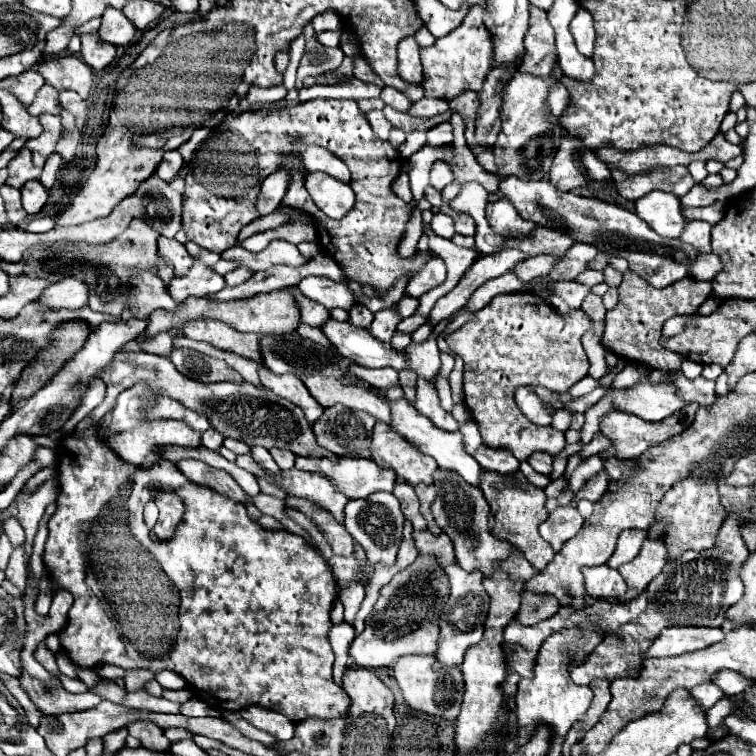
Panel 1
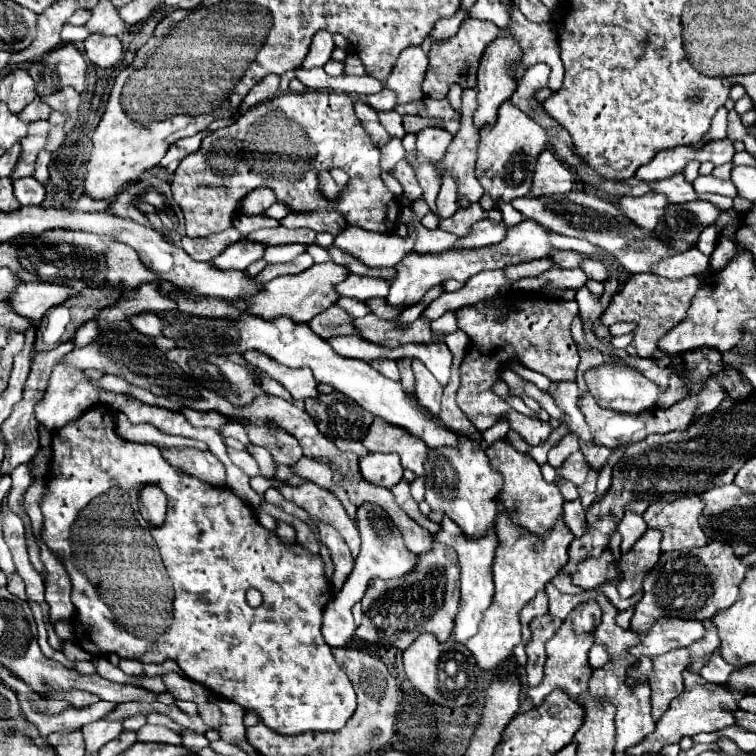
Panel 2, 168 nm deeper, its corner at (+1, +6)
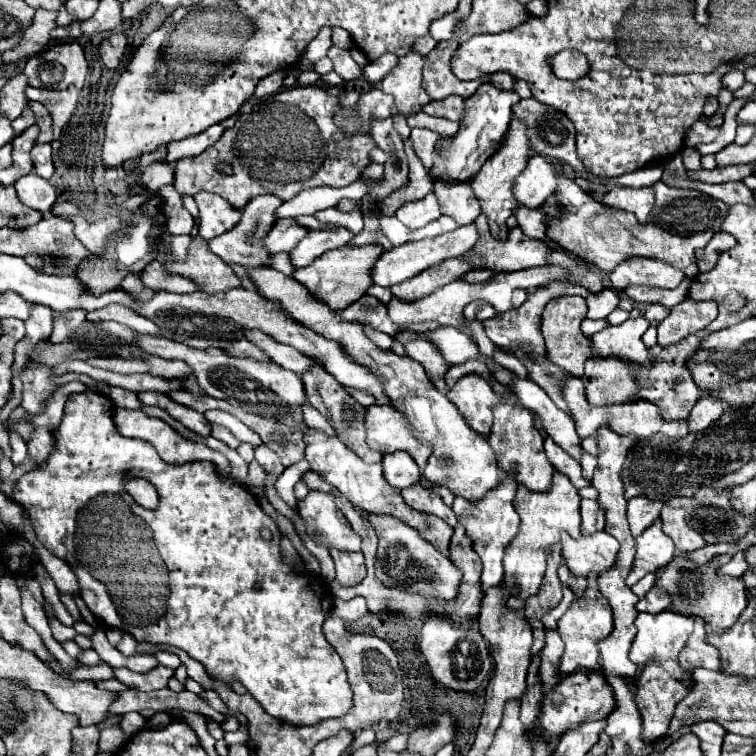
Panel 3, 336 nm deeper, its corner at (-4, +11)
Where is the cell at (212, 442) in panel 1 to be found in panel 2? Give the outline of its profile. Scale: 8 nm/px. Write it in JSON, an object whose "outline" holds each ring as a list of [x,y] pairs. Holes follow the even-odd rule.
{"outline":[[[227,423],[225,429],[219,429],[219,435],[221,435],[221,437],[235,437],[235,439],[239,439],[243,445],[249,443],[245,429],[243,429],[241,425],[237,425],[237,423]]]}

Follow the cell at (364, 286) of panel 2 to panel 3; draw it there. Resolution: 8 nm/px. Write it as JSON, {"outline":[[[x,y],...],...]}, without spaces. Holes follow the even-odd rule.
{"outline":[[[468,224],[468,226],[460,226],[454,232],[446,232],[446,234],[436,236],[436,238],[424,238],[420,242],[402,244],[398,248],[392,248],[392,250],[384,252],[380,256],[380,260],[376,262],[376,266],[372,270],[374,284],[380,284],[380,286],[400,284],[400,282],[408,280],[410,276],[416,276],[418,272],[422,272],[422,270],[426,270],[426,268],[442,262],[442,260],[462,256],[464,252],[468,252],[476,244],[476,240],[478,240],[478,228],[476,228],[476,224]]]}

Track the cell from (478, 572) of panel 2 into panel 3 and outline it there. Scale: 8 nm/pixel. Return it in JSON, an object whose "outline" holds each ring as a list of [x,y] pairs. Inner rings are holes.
{"outline":[[[506,476],[504,480],[500,480],[498,488],[492,488],[490,492],[486,492],[486,496],[482,496],[482,500],[478,500],[478,504],[470,504],[470,500],[466,500],[464,496],[456,496],[454,504],[452,504],[452,510],[456,512],[458,522],[466,526],[468,536],[474,540],[474,550],[482,558],[482,564],[484,564],[482,588],[484,590],[488,590],[492,586],[498,586],[498,582],[502,580],[504,548],[516,536],[518,526],[520,526],[520,518],[518,518],[518,514],[512,506],[516,486],[518,486],[516,480],[512,476]]]}

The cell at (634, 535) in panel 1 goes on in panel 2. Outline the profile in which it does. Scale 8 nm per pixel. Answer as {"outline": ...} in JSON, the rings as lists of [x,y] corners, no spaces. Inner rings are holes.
{"outline":[[[635,501],[627,505],[625,517],[617,525],[617,533],[621,535],[621,553],[627,553],[635,545],[635,541],[647,531],[647,523],[643,521],[645,507],[647,503],[643,501]]]}

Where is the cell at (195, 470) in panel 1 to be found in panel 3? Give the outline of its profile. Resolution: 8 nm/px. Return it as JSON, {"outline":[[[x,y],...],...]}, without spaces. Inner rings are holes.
{"outline":[[[118,408],[114,412],[114,422],[120,430],[122,436],[128,436],[128,438],[140,438],[140,440],[146,440],[148,444],[152,444],[158,452],[158,456],[168,462],[168,464],[186,464],[186,462],[196,462],[196,460],[210,460],[216,464],[216,470],[224,476],[230,476],[230,464],[228,460],[220,454],[220,452],[214,452],[210,450],[206,444],[198,444],[198,442],[190,442],[186,440],[184,436],[180,436],[178,432],[174,432],[172,426],[168,426],[166,422],[162,422],[160,418],[152,418],[152,416],[146,416],[142,410],[122,410]]]}

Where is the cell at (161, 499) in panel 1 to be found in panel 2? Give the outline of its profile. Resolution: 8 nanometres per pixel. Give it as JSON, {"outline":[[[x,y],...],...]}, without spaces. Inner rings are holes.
{"outline":[[[149,485],[141,491],[141,501],[145,503],[145,507],[149,509],[149,521],[153,527],[161,525],[165,521],[165,513],[167,513],[167,497],[161,491],[159,485]]]}

